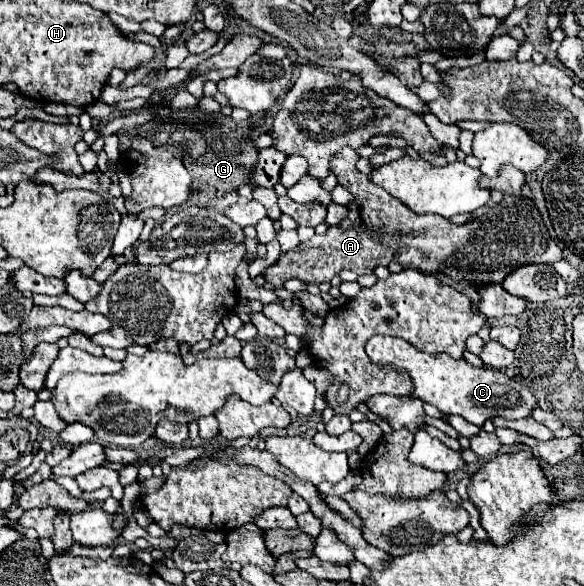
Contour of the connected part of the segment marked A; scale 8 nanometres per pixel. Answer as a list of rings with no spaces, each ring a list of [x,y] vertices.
[[[343,148],[331,160],[331,172],[337,176],[339,184],[347,186],[355,200],[349,204],[351,214],[337,226],[327,230],[325,236],[313,236],[301,242],[287,254],[279,258],[275,266],[265,270],[265,278],[275,286],[283,286],[287,280],[297,278],[305,284],[319,286],[321,282],[331,282],[341,270],[351,270],[355,274],[371,274],[378,266],[389,266],[391,262],[403,264],[403,268],[419,268],[427,272],[445,272],[455,280],[465,280],[471,284],[499,284],[503,278],[525,264],[553,264],[563,258],[561,248],[551,238],[547,226],[541,220],[539,210],[531,200],[531,230],[523,230],[523,216],[509,216],[509,196],[503,196],[497,210],[493,208],[481,220],[473,224],[459,226],[459,244],[449,244],[455,226],[433,214],[417,216],[409,206],[387,194],[381,186],[373,184],[367,174],[357,170],[359,154],[353,148]]]

